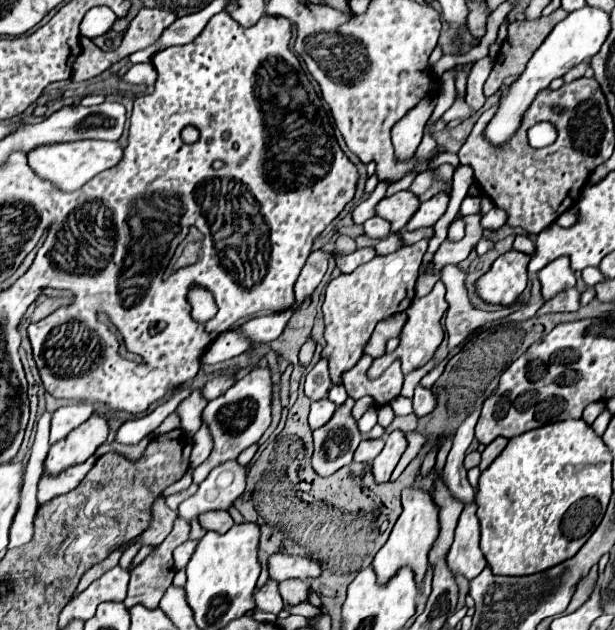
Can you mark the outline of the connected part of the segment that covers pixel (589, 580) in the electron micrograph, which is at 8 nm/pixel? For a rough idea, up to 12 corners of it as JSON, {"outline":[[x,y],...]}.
{"outline":[[598,565],[578,583],[576,595],[564,614],[576,611],[590,599],[596,581]]}

